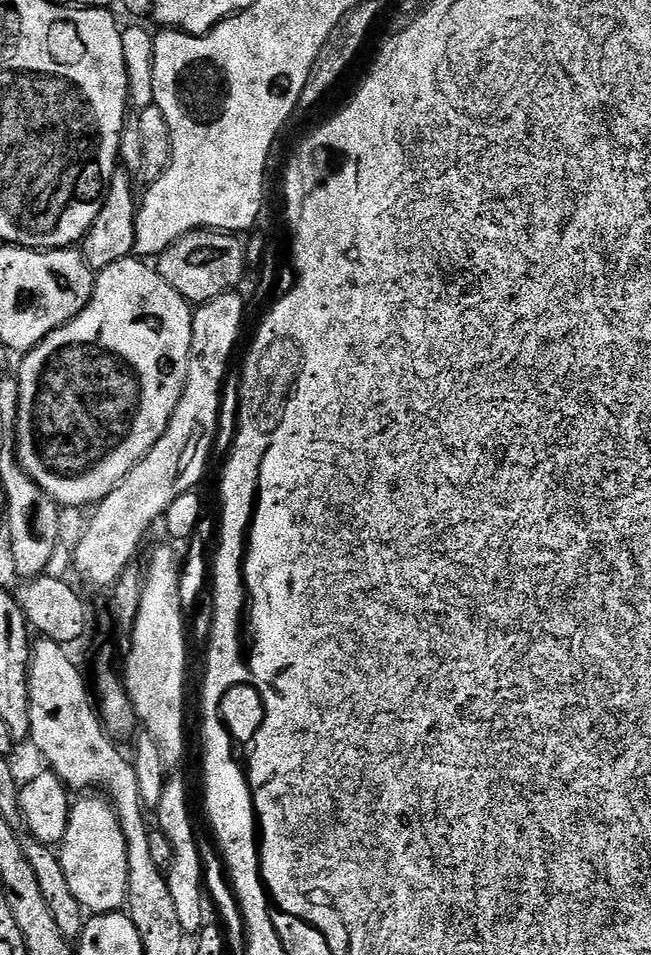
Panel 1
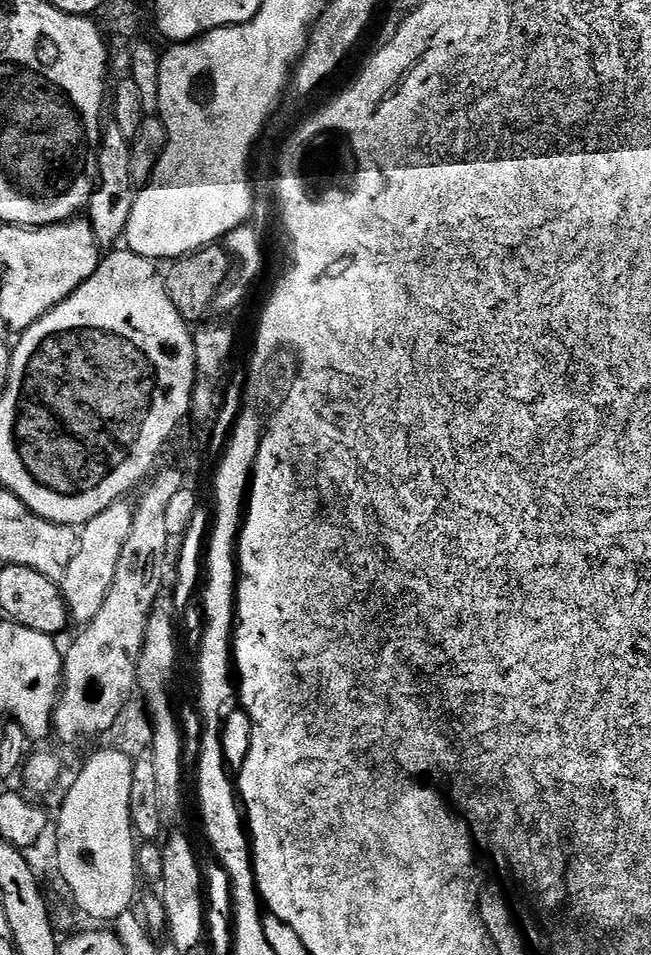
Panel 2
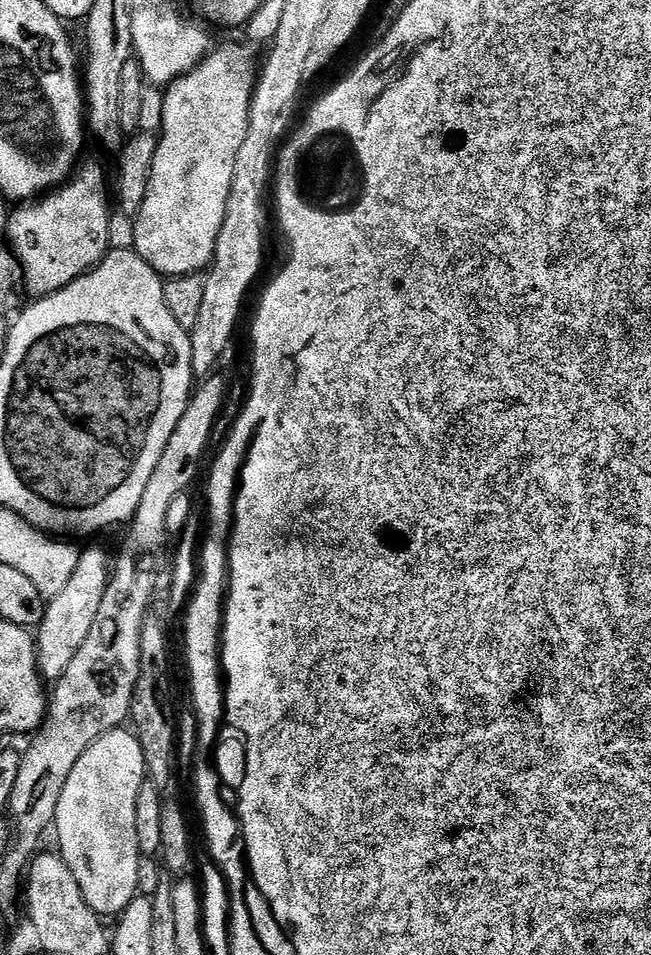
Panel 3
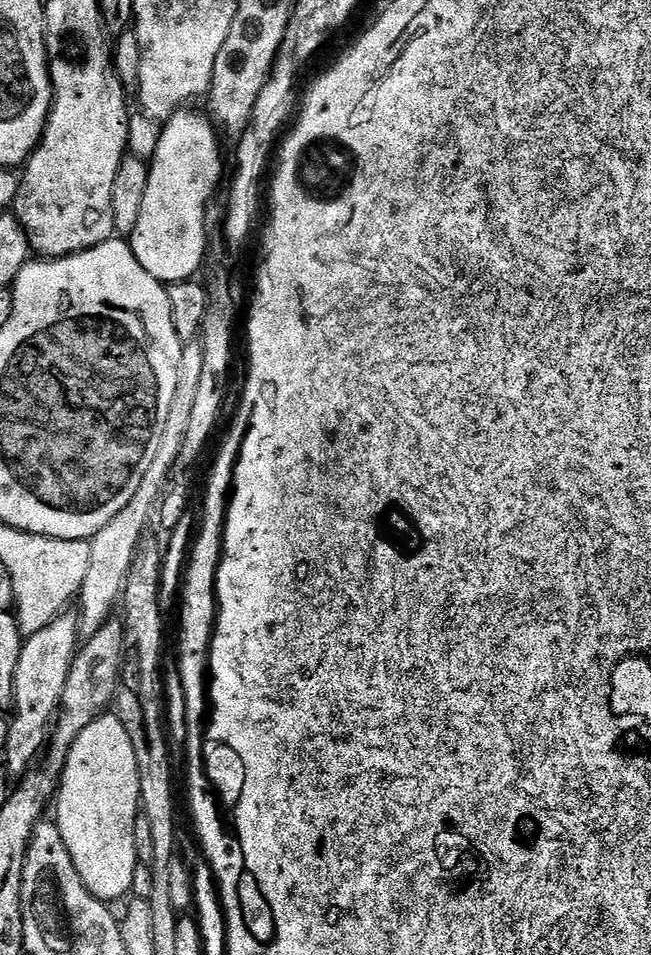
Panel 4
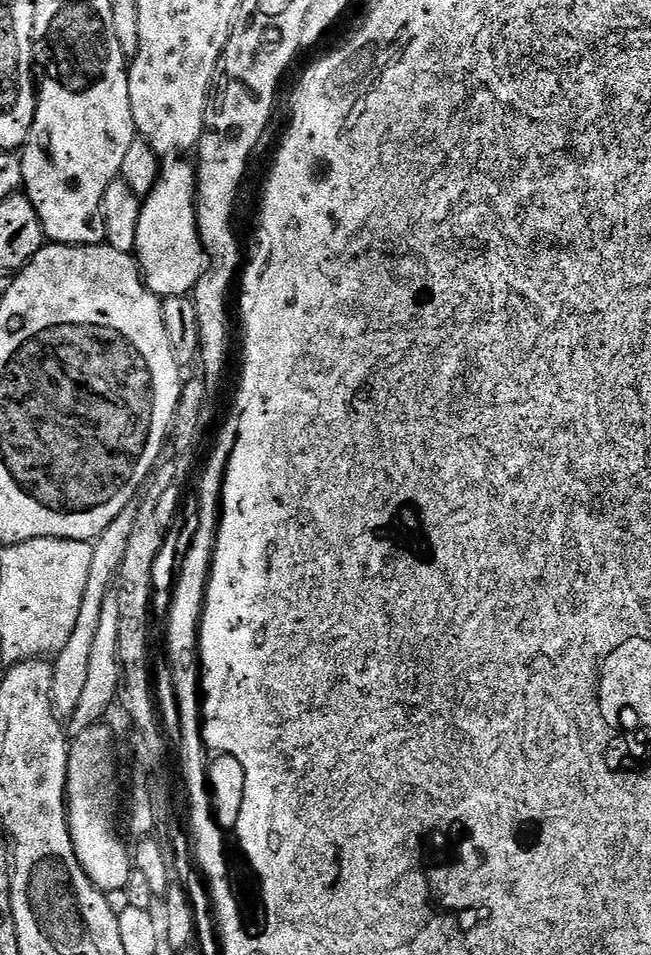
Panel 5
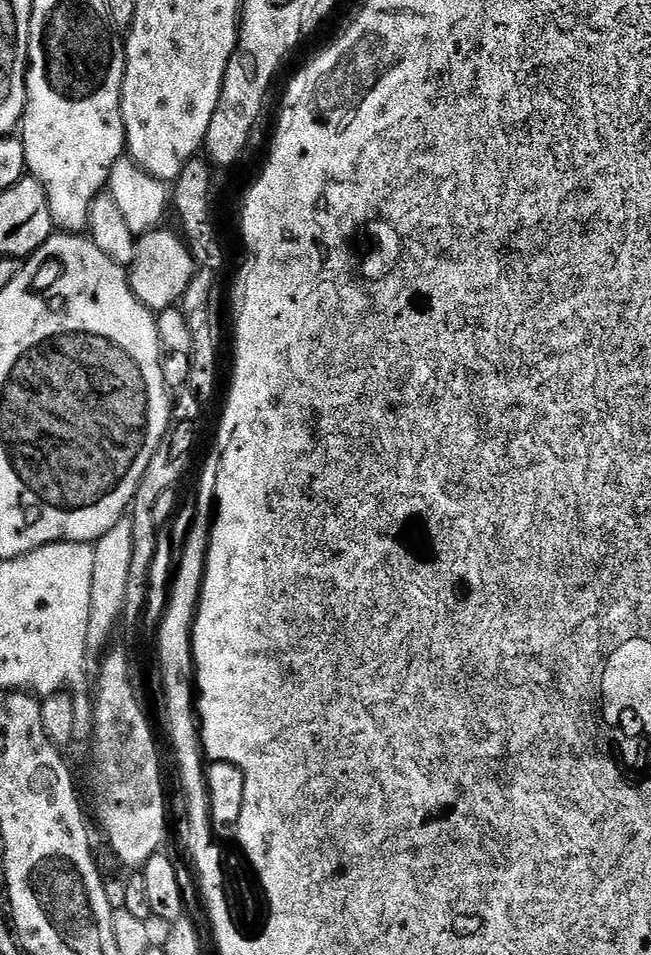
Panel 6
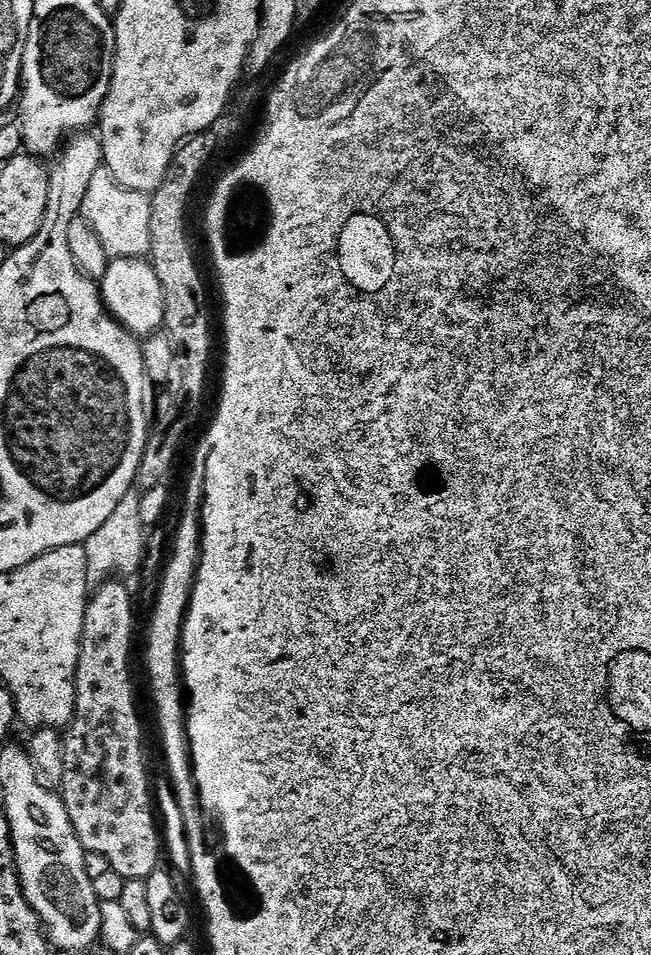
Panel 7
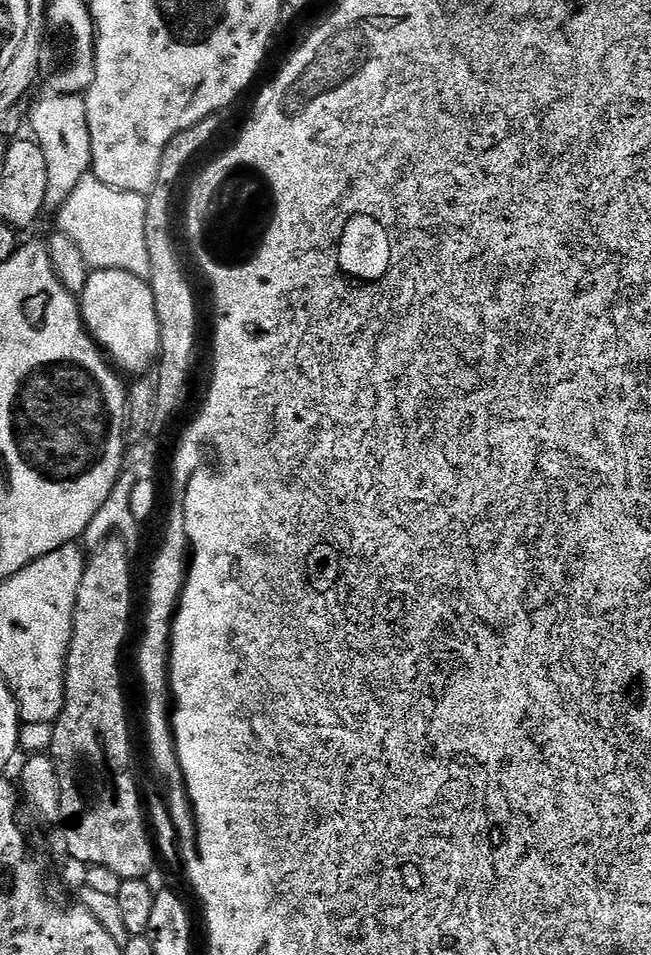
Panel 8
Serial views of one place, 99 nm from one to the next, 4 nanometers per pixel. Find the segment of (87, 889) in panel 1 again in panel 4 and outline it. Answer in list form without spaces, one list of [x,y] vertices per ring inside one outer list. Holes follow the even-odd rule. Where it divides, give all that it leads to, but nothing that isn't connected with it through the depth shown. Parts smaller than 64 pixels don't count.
[[[104,713],[78,734],[68,755],[68,761],[64,763],[58,795],[54,800],[54,823],[62,834],[62,842],[66,842],[66,850],[70,850],[70,858],[74,858],[74,866],[83,884],[104,903],[114,898],[127,897],[131,893],[134,870],[139,864],[134,842],[134,826],[140,815],[140,790],[137,755],[134,754],[130,736],[116,713]]]

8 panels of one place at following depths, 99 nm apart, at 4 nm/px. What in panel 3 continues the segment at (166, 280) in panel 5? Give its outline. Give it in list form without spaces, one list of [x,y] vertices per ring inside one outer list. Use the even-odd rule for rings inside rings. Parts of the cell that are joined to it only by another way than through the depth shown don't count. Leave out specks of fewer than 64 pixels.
[[[240,44],[213,47],[194,70],[180,76],[164,92],[164,124],[158,133],[154,170],[146,190],[146,202],[134,217],[134,251],[161,277],[191,276],[207,269],[218,242],[218,230],[226,218],[226,202],[234,182],[234,158],[242,150],[248,129],[252,91],[256,88],[258,64]]]

